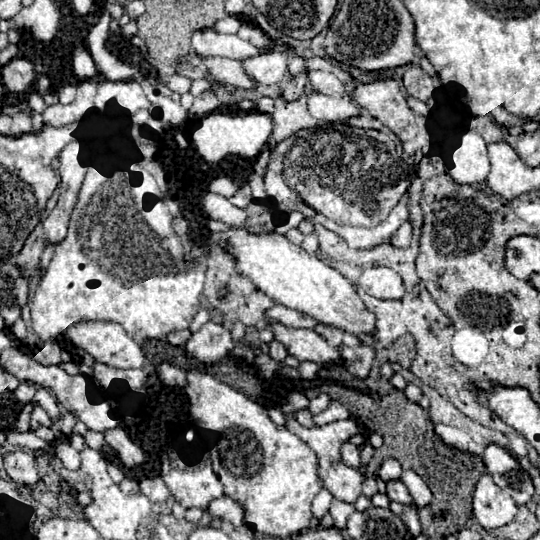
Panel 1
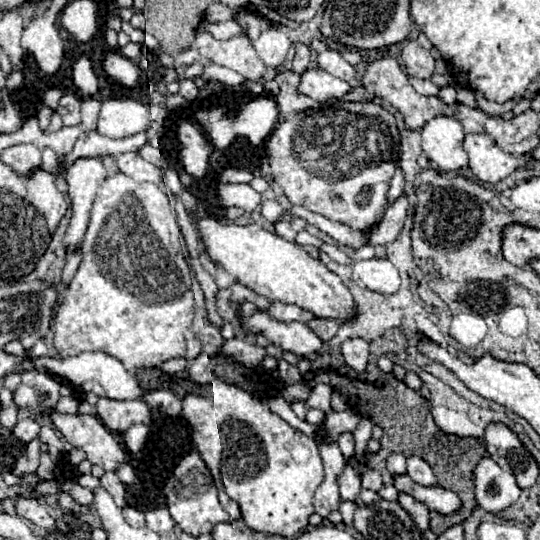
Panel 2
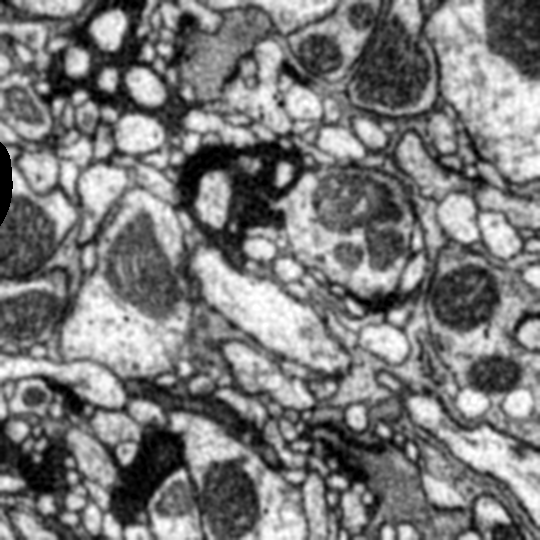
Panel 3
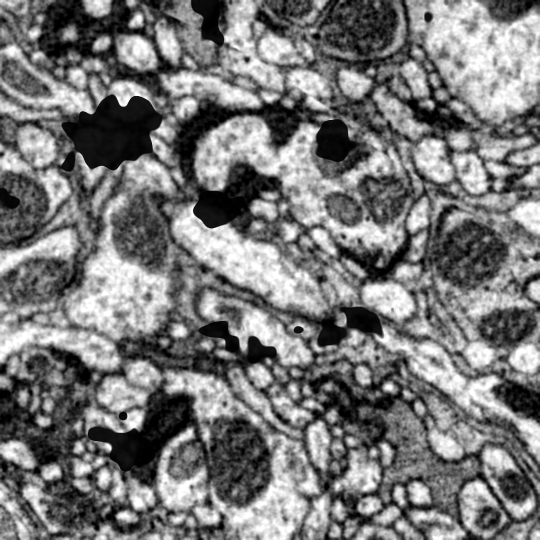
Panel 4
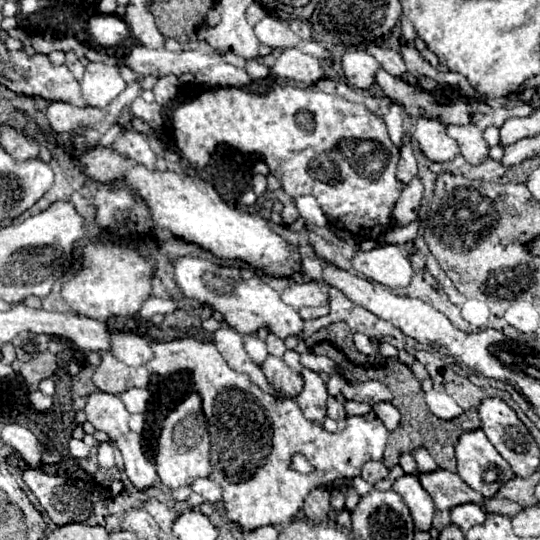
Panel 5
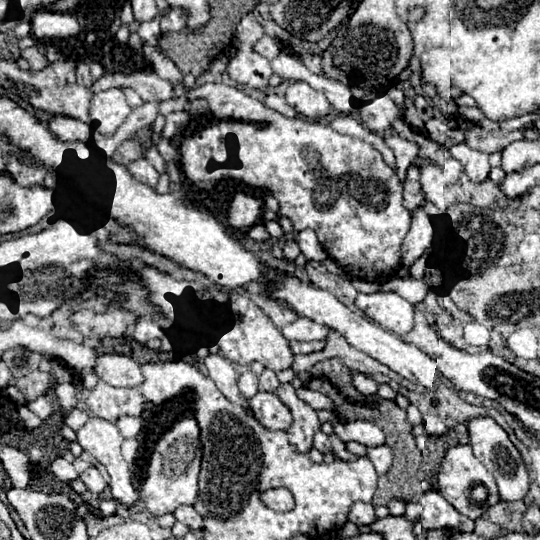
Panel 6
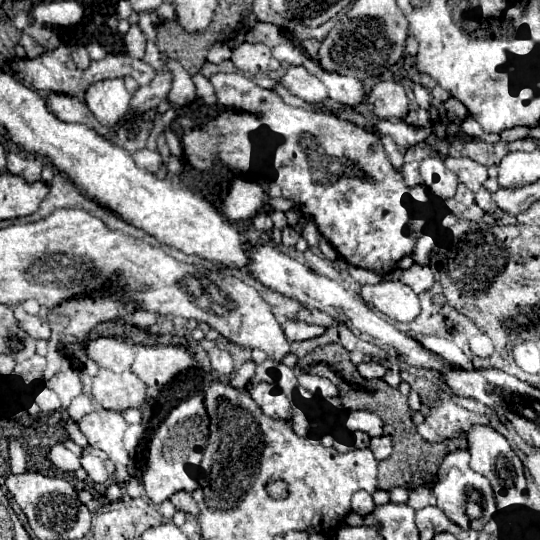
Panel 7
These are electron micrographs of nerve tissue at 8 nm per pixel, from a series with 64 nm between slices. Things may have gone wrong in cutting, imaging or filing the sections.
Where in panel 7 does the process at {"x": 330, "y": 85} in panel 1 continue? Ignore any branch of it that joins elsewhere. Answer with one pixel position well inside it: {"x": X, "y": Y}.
{"x": 388, "y": 100}

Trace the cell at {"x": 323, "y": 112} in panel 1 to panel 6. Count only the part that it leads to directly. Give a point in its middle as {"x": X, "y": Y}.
{"x": 314, "y": 105}

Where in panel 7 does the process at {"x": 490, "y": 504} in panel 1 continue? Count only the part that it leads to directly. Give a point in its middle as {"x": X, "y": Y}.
{"x": 457, "y": 485}

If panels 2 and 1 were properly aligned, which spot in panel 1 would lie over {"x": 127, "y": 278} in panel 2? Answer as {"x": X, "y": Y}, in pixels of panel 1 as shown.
{"x": 111, "y": 258}

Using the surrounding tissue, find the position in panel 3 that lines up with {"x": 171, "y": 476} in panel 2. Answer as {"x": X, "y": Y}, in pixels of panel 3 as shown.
{"x": 157, "y": 494}

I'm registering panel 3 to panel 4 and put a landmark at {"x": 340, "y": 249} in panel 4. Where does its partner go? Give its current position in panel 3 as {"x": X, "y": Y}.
{"x": 340, "y": 291}

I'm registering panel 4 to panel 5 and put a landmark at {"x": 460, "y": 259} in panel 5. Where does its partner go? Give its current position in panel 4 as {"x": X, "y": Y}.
{"x": 470, "y": 300}

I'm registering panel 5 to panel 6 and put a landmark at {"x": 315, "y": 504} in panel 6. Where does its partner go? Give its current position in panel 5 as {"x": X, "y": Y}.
{"x": 328, "y": 467}

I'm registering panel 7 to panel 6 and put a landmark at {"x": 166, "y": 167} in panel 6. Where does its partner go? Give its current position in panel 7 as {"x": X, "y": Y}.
{"x": 166, "y": 155}

